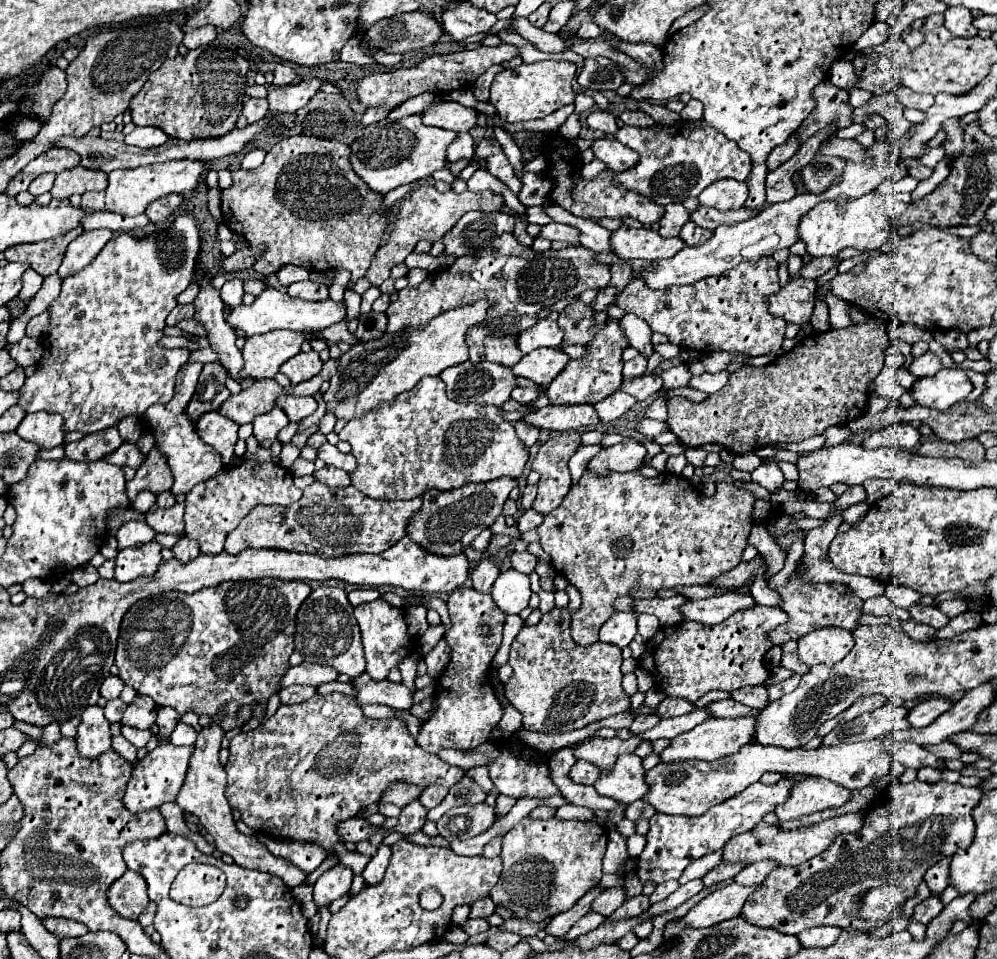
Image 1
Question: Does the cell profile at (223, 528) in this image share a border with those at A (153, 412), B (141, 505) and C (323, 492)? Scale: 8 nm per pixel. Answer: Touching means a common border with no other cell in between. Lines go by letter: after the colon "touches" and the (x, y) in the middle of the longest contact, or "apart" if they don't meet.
A: touches (204, 480)
B: apart
C: touches (256, 506)

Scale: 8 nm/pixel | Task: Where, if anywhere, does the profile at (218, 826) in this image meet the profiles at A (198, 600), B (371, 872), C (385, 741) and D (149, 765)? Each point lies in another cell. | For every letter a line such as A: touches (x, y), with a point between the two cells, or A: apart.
A: touches (219, 725)
B: apart
C: touches (224, 789)
D: touches (186, 773)

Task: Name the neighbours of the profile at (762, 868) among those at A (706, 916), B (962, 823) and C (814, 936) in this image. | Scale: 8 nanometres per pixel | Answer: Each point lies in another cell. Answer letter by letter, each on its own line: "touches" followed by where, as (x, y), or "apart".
A: touches (745, 885)
B: touches (768, 875)
C: apart

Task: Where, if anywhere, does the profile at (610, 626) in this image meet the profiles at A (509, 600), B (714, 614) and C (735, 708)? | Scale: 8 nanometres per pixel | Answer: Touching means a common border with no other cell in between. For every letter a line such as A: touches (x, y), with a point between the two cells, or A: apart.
A: apart
B: apart
C: apart

